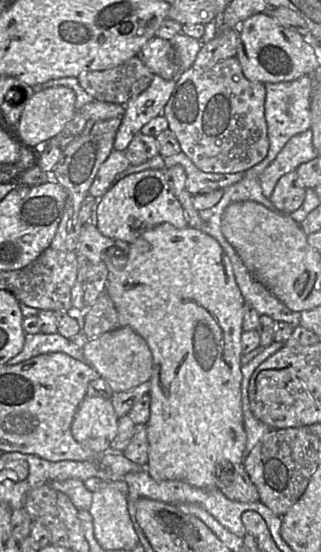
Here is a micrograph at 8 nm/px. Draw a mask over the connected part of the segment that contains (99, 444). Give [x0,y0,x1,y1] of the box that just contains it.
[71,396,118,455]

